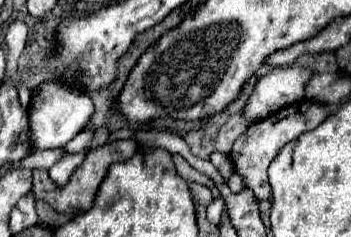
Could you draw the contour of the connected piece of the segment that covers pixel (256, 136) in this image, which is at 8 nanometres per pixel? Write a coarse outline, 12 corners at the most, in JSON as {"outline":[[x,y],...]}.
{"outline":[[292,103],[250,125],[232,147],[234,171],[258,201],[272,199],[266,169],[280,149],[328,117]]}

